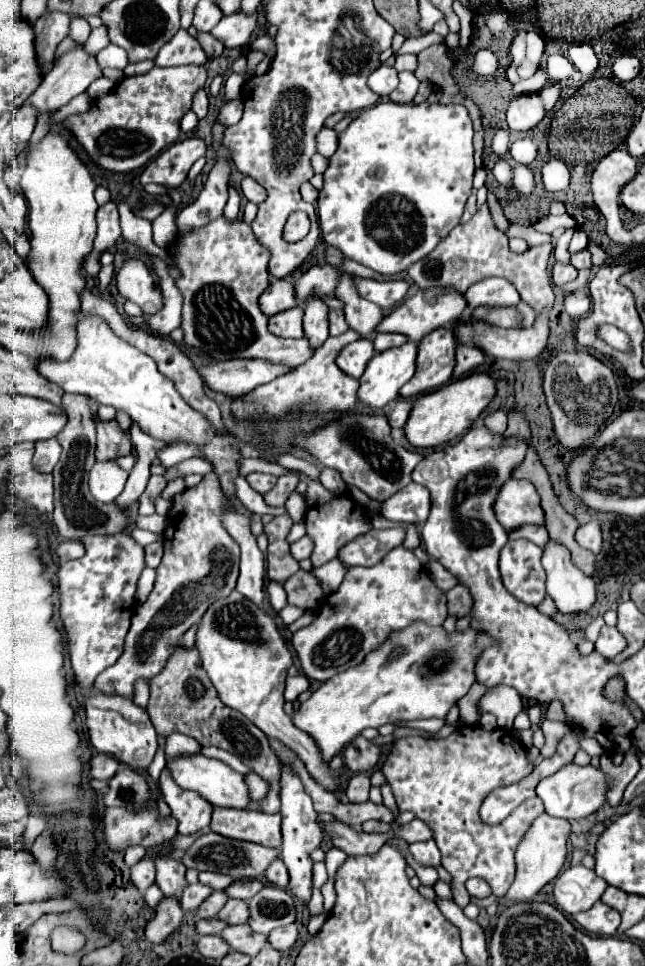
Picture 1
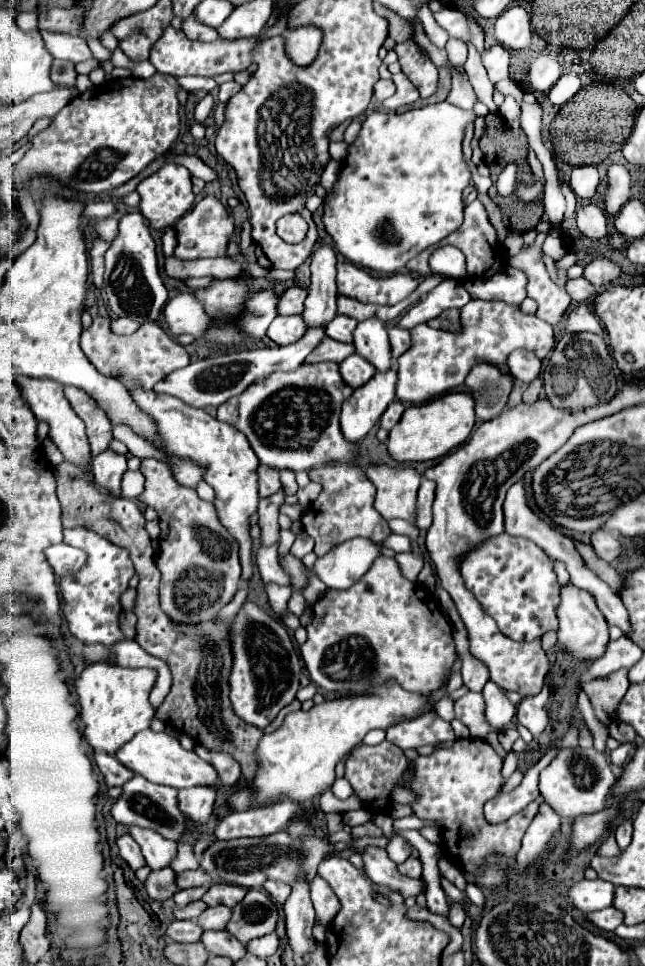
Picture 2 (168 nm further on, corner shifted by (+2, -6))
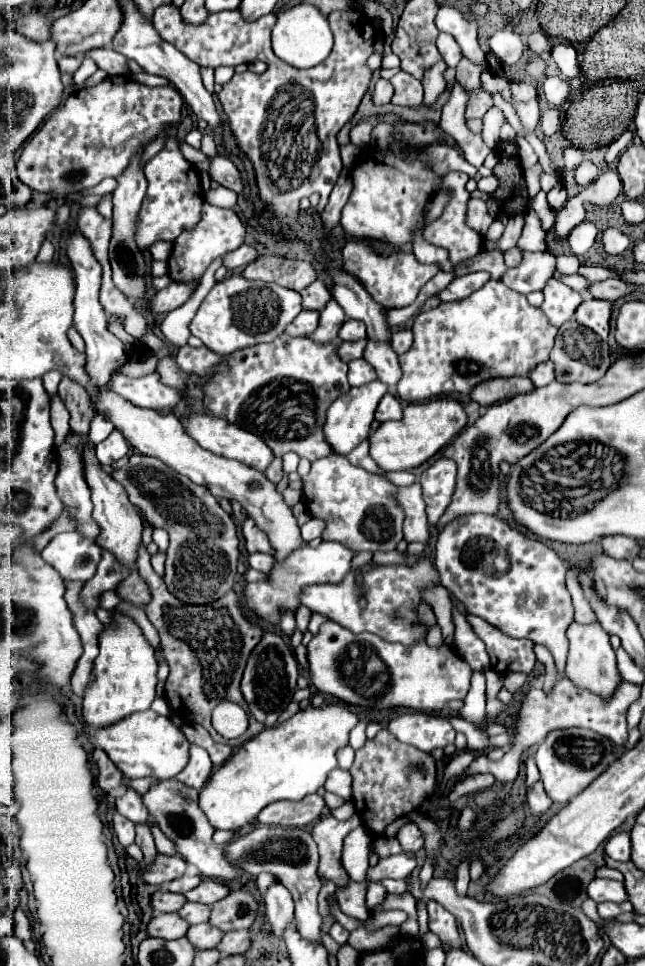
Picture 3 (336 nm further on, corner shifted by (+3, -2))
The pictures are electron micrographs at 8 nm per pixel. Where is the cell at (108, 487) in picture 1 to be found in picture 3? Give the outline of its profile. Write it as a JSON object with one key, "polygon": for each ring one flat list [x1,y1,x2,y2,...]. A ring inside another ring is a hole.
{"polygon":[[114,429,106,441,96,445,96,457,102,465,112,465,126,453,128,453,128,443,122,437,122,433,118,433,118,429]]}

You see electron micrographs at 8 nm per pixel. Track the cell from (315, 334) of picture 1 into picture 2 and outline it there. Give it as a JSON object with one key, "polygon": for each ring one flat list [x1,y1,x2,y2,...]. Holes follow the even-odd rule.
{"polygon":[[329,243,319,245,311,255,311,285,305,299,303,319,309,327,327,325,337,315,337,255]]}

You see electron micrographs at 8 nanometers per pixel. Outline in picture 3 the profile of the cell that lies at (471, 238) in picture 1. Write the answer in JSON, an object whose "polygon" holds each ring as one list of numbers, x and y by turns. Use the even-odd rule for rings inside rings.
{"polygon":[[458,171,444,175,442,185,444,185,444,187,454,187,452,201,448,203,446,211,442,213,442,217,438,217,438,219,432,221,430,225,426,225,426,229,424,229,424,233,422,233,424,239,426,239,428,243,434,241,434,245,442,245,442,247,446,247,446,249,450,251,450,259,456,261,456,263,462,263,462,261,474,259,476,255,480,255,480,253,484,251,484,237,482,237,476,229,472,229,472,227,468,225,468,221,466,221,470,193,464,189,464,185,466,185,468,179,470,179,470,177,468,177,466,173,458,173]]}

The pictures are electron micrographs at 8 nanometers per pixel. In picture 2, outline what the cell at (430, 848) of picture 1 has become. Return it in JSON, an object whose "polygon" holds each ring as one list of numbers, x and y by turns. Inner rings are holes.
{"polygon":[[409,857,405,863,399,865,399,871,407,877,421,877,423,867,421,867,421,861,417,857]]}

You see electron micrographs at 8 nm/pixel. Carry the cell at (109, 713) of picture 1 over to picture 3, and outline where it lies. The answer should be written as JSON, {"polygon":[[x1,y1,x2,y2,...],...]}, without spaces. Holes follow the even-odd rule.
{"polygon":[[116,611,116,627,104,627,100,633,100,653,92,667,92,681,84,689,82,717,88,727,100,729,126,719,136,711,150,709,156,699,158,663,154,649,142,635,142,629,126,615]]}

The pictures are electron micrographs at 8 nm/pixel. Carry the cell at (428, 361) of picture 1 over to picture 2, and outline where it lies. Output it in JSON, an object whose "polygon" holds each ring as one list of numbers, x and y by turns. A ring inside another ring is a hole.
{"polygon":[[471,299,463,309,461,309,461,329,457,333,451,331,441,331,441,329,433,329,429,325,417,325,415,329,411,329,411,339,413,345,407,353,403,353,397,359,397,399,401,403,411,403,411,405,419,405,425,403,445,391,453,391,457,387,461,387,465,383,465,377,469,373,469,369,473,369,479,363,487,363,487,365,507,365,507,357,511,351,515,349,527,349,533,351,539,359,545,359,553,345,555,345,555,333,553,327,547,325,545,321,541,321,535,315,527,315,521,313,521,309,517,305,507,305,505,301,483,301,483,299]]}

